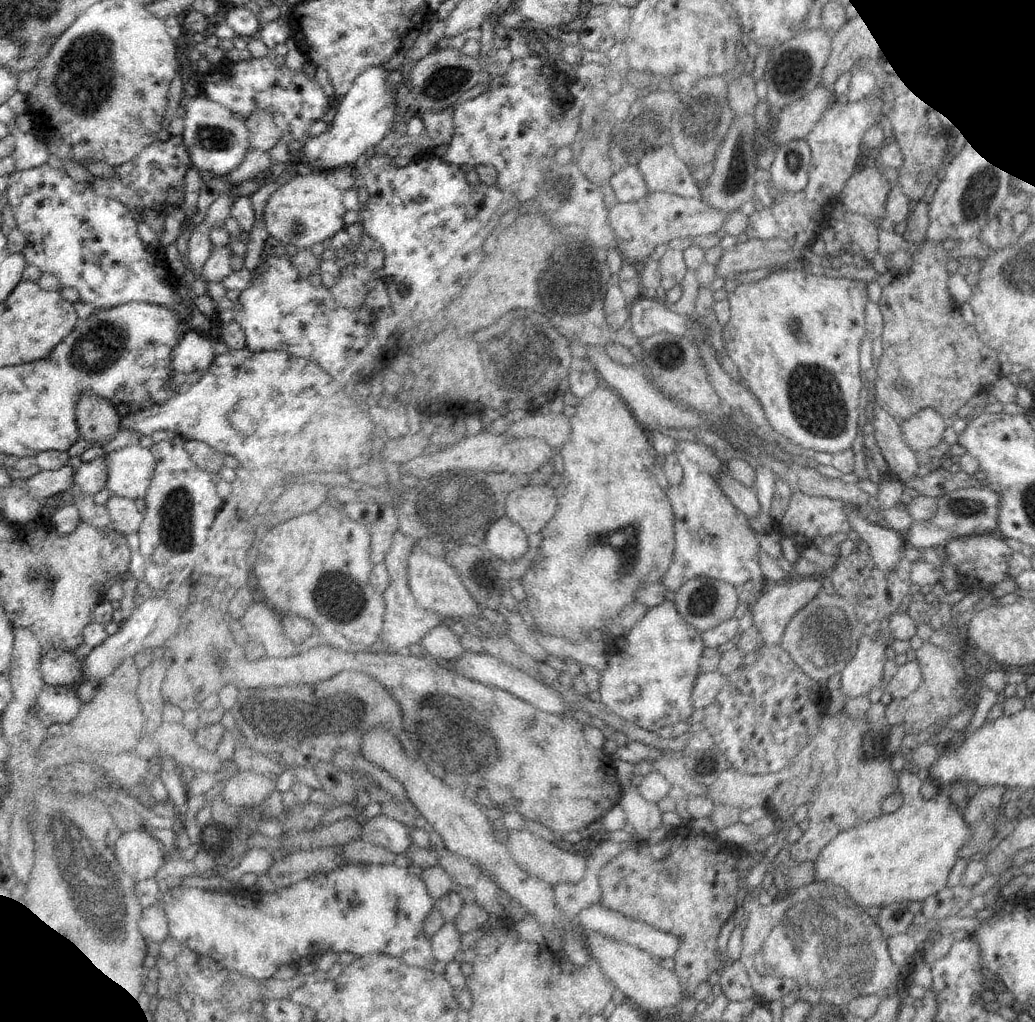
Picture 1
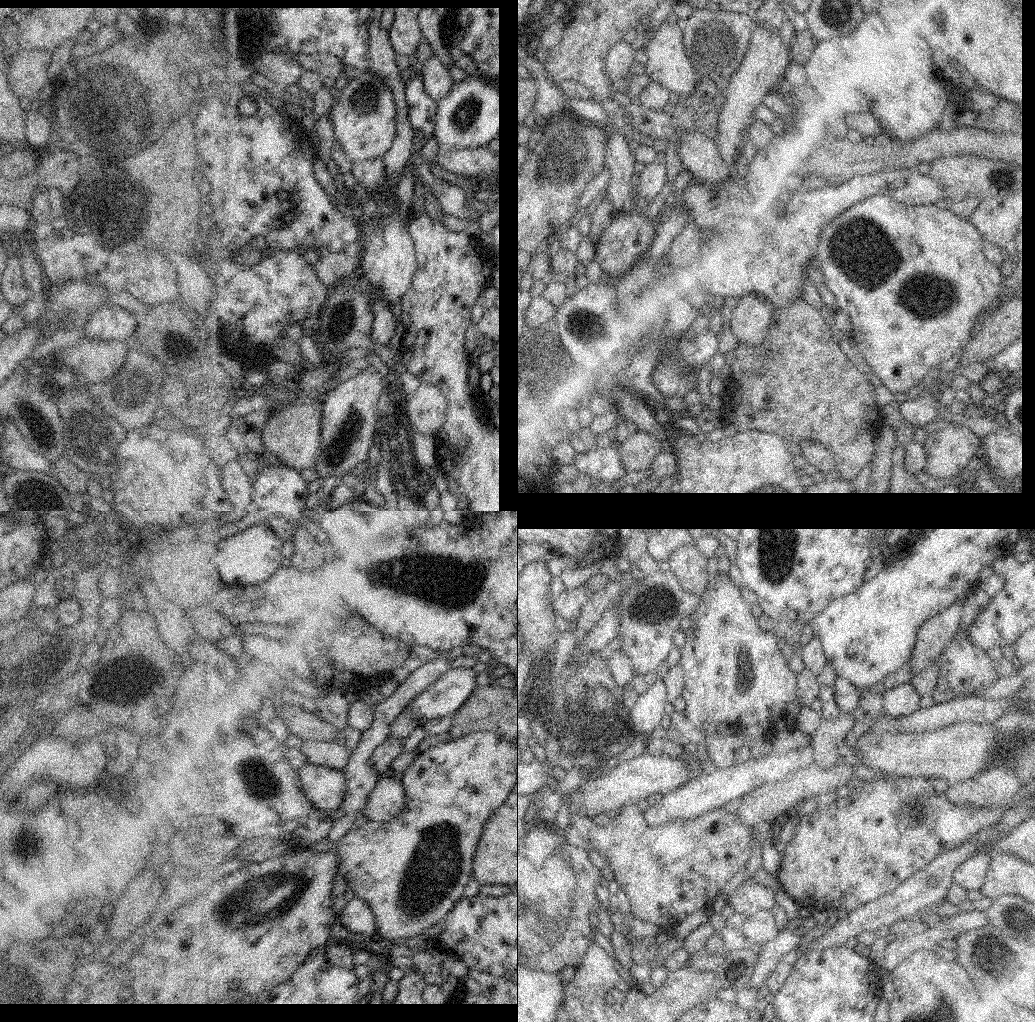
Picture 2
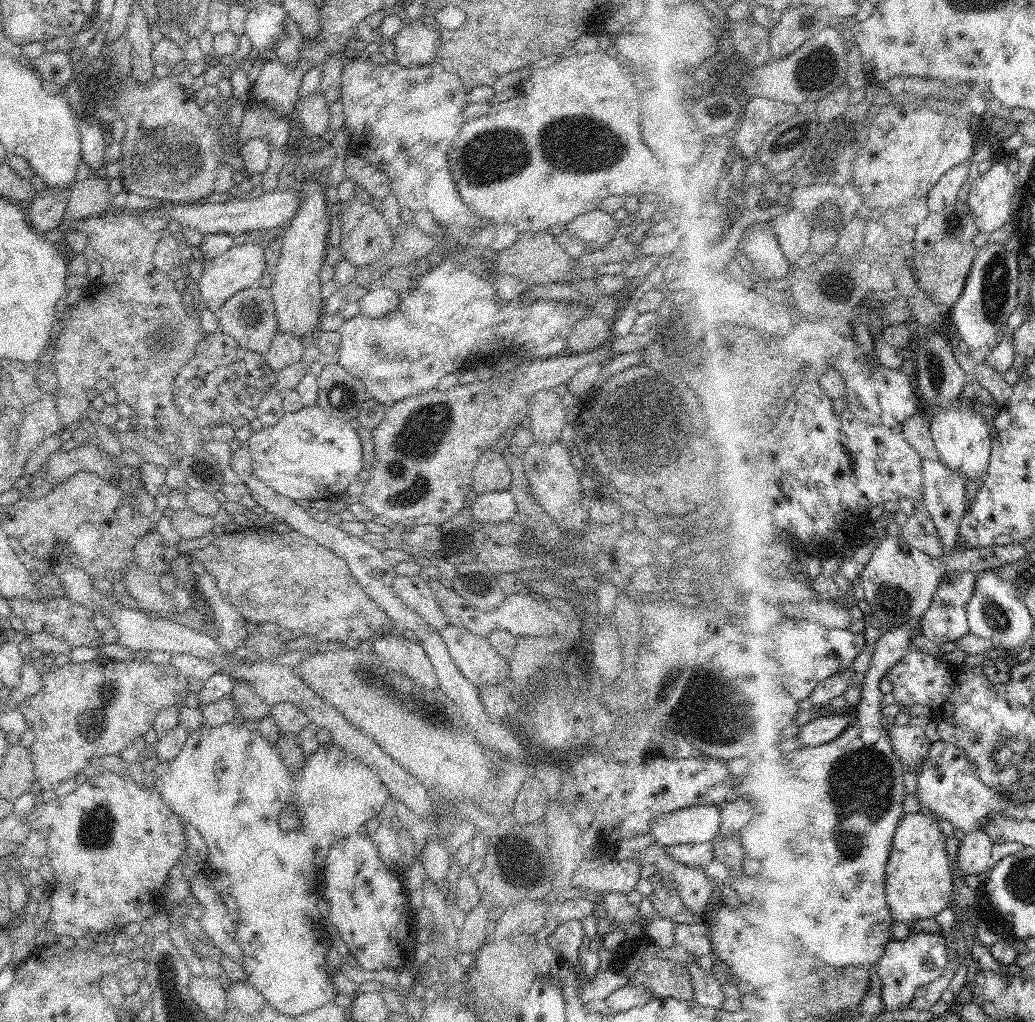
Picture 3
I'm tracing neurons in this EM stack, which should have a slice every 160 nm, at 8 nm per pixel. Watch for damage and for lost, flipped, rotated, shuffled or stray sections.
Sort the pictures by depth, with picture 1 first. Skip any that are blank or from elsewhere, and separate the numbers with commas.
1, 2, 3

